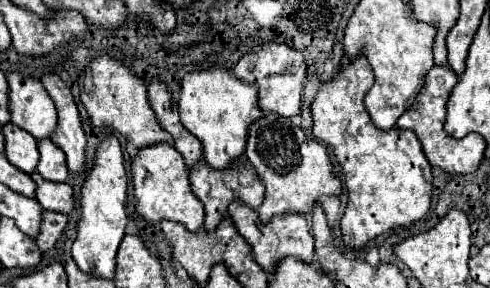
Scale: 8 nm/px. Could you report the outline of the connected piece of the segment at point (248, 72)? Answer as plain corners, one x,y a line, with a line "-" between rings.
271,43
271,45
261,45
255,47
253,51
245,53
243,59
233,67
233,75
245,83
257,85
259,89
259,109
261,111
273,111
281,117
293,117
301,113
301,99
303,99
303,79
307,75
307,65
305,59
299,51
281,45
281,43

